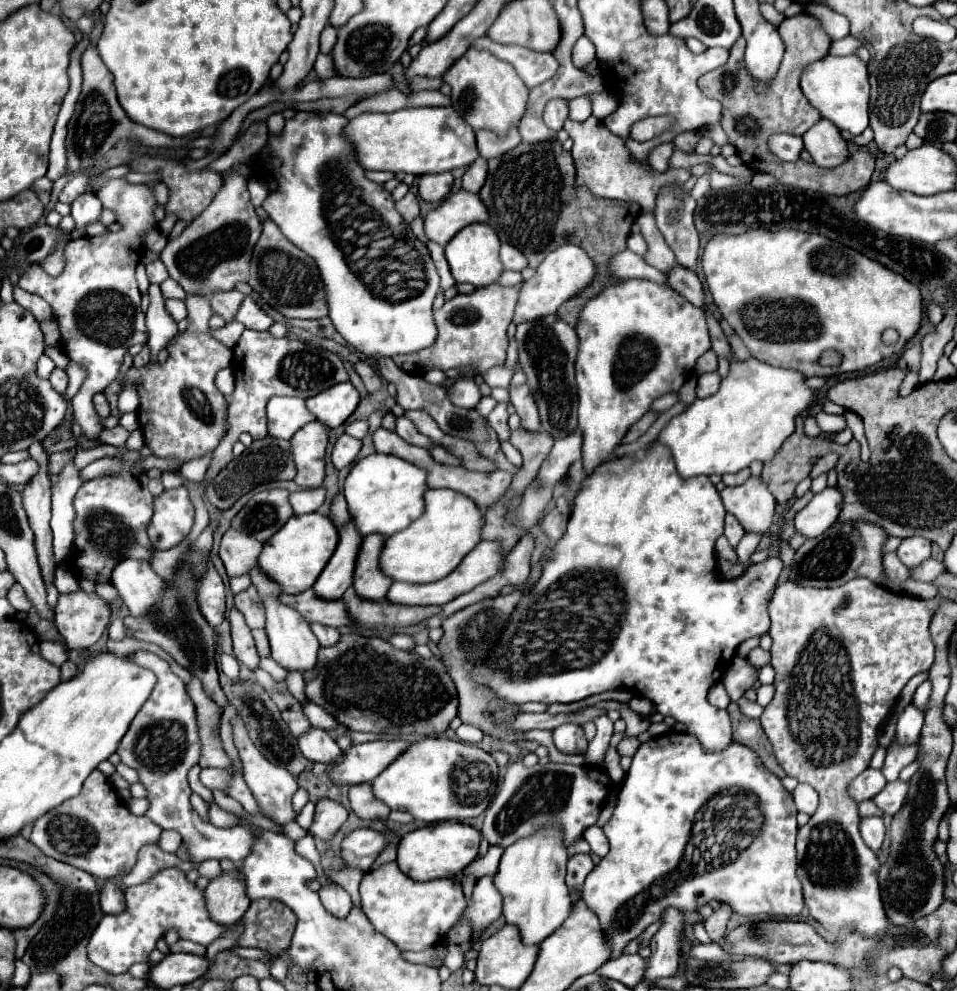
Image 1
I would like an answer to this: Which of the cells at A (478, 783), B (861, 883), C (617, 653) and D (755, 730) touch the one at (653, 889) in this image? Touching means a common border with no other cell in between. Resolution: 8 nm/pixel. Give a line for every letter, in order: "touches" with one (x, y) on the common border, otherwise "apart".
A: apart
B: touches (796, 857)
C: touches (701, 745)
D: touches (759, 759)

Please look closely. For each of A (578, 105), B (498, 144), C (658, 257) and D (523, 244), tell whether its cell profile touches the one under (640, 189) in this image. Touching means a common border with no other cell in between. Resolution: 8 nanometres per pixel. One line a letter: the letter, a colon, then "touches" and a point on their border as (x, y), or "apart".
A: touches (581, 121)
B: apart
C: touches (648, 211)
D: touches (610, 198)

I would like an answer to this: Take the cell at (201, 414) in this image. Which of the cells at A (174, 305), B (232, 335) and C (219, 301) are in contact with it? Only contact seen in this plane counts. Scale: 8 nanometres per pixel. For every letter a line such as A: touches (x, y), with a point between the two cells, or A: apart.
A: touches (187, 308)
B: touches (218, 340)
C: touches (210, 305)

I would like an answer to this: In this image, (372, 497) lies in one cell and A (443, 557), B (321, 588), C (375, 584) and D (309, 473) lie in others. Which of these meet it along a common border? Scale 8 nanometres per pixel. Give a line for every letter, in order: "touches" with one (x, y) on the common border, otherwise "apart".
A: touches (412, 520)
B: touches (356, 528)
C: touches (375, 533)
D: apart

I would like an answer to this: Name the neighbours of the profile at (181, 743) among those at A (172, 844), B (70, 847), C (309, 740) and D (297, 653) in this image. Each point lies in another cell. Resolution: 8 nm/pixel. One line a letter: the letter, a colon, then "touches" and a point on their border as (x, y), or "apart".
A: touches (176, 831)
B: touches (153, 822)
C: apart
D: apart

